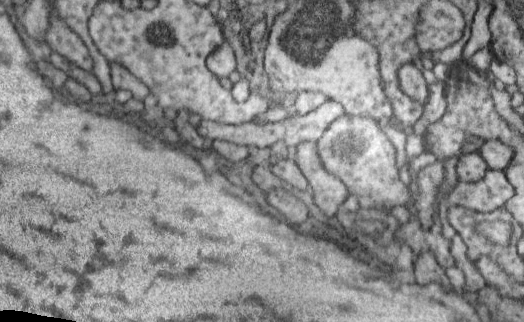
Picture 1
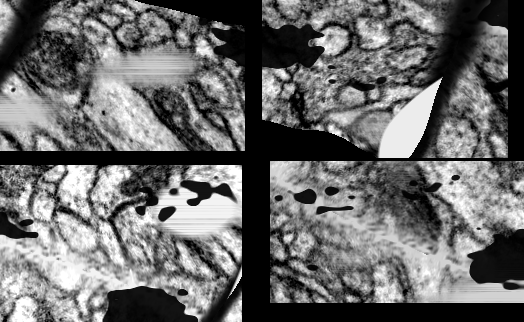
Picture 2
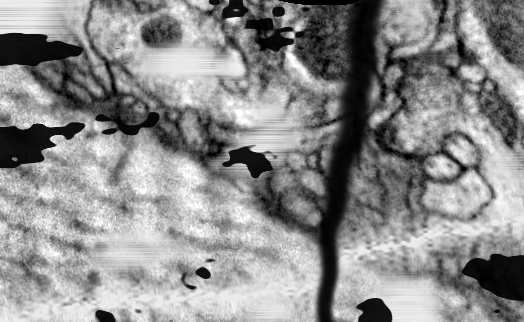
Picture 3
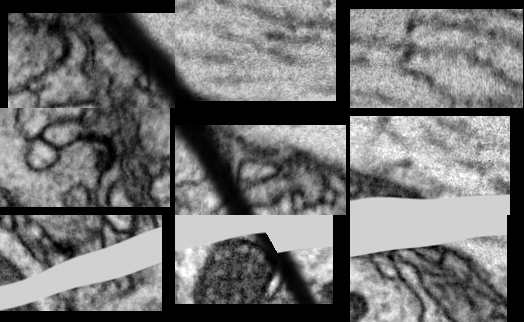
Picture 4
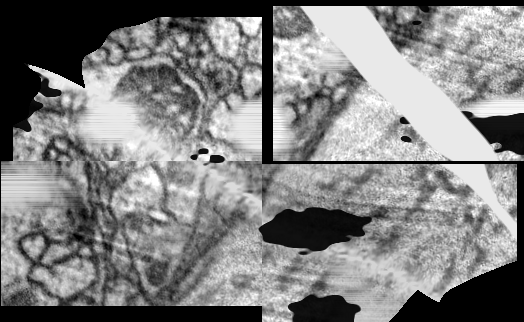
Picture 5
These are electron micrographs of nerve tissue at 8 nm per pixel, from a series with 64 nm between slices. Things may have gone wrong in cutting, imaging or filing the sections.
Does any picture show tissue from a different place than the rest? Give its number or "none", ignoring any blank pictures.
2

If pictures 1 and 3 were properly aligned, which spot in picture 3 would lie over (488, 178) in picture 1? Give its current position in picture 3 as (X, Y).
(462, 178)

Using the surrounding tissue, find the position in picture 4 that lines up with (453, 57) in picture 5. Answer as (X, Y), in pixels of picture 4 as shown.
(419, 153)

